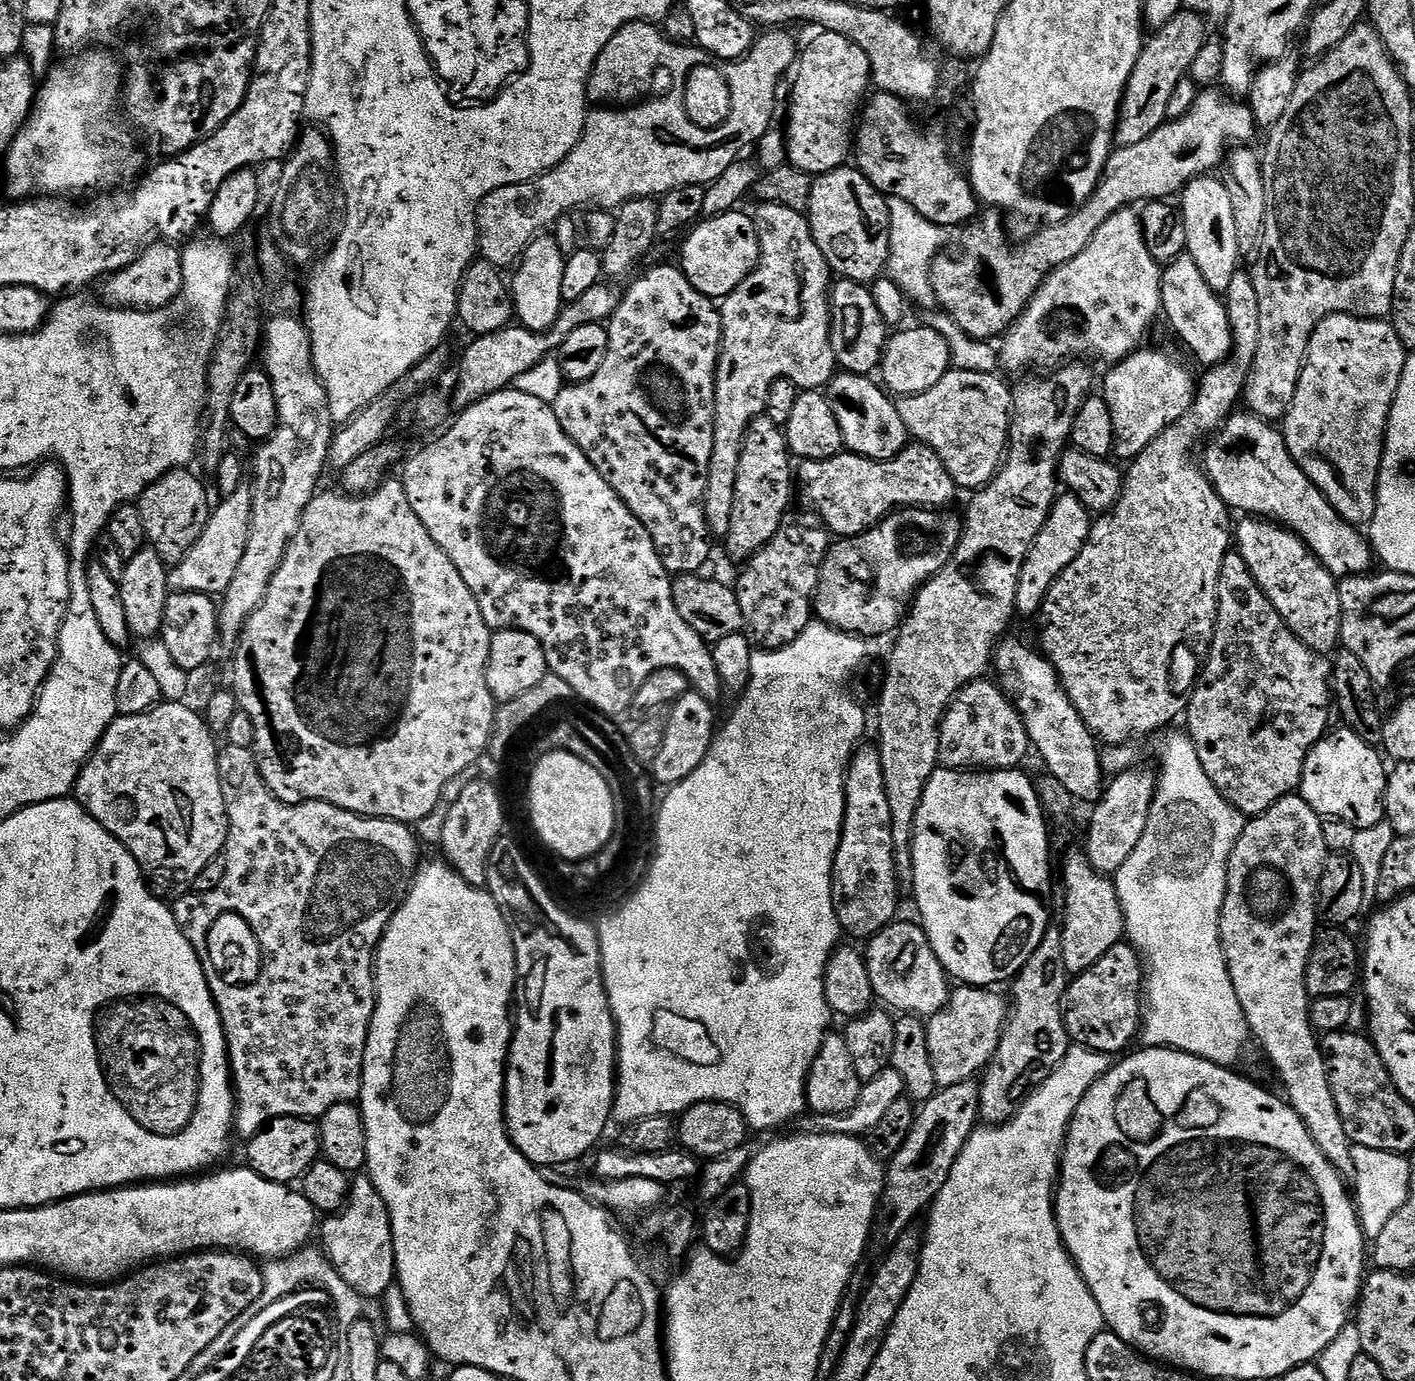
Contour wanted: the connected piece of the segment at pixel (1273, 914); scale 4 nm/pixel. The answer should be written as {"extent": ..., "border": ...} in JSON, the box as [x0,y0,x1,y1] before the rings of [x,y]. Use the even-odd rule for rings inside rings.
{"extent":[1220,794,1355,1178],"border":[[[1299,794],[1284,796],[1261,816],[1251,817],[1228,859],[1228,885],[1220,911],[1220,945],[1228,963],[1230,982],[1234,982],[1234,994],[1238,994],[1238,1002],[1249,1023],[1251,1039],[1260,1043],[1273,1070],[1280,1075],[1286,1103],[1296,1111],[1310,1138],[1314,1138],[1318,1150],[1337,1174],[1352,1178],[1355,1174],[1351,1153],[1354,1145],[1346,1134],[1342,1114],[1338,1114],[1338,1104],[1334,1102],[1334,1094],[1330,1090],[1322,1044],[1310,1022],[1310,997],[1306,990],[1306,966],[1318,931],[1318,882],[1329,855],[1322,838],[1322,817]]]}

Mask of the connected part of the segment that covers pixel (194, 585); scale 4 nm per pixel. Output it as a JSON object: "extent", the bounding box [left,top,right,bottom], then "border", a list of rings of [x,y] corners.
{"extent":[168,486,252,598],"border":[[[243,486],[234,494],[223,497],[221,504],[211,509],[206,530],[190,546],[188,553],[168,573],[168,586],[172,592],[197,592],[216,598],[234,582],[234,574],[242,562],[246,542],[250,542],[252,525],[252,490]]]}

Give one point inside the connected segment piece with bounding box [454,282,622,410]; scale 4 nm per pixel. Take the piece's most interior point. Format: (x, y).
(493, 362)

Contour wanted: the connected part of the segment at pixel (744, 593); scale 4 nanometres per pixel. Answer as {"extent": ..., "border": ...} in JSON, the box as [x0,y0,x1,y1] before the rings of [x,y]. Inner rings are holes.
{"extent":[734,522,830,649],"border":[[[785,522],[778,534],[774,534],[774,538],[770,538],[770,542],[766,542],[766,546],[762,546],[762,550],[755,552],[743,565],[744,573],[734,581],[736,597],[738,606],[742,606],[742,618],[747,631],[761,649],[786,646],[794,642],[794,638],[798,638],[798,634],[802,634],[808,624],[813,623],[816,588],[820,585],[820,567],[824,565],[829,547],[830,533],[827,528]]]}

